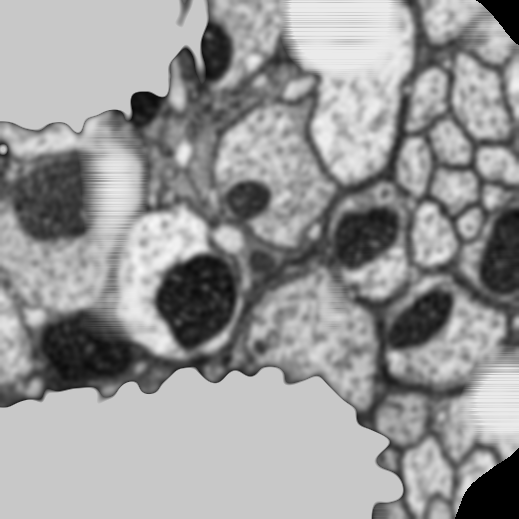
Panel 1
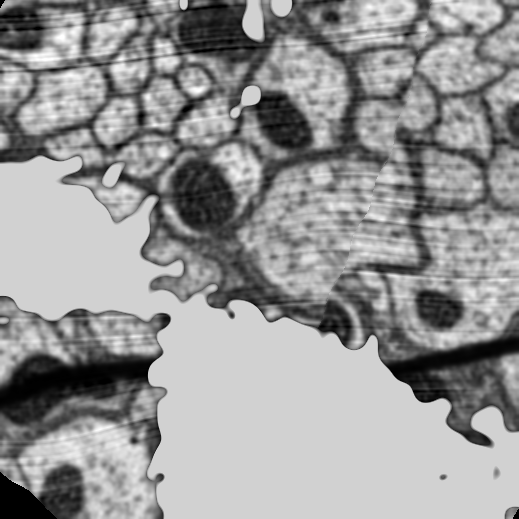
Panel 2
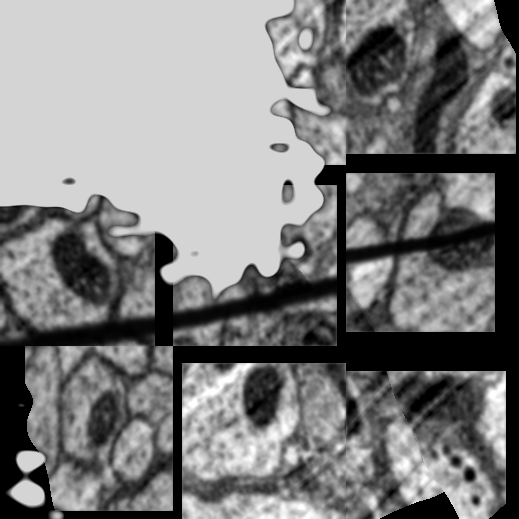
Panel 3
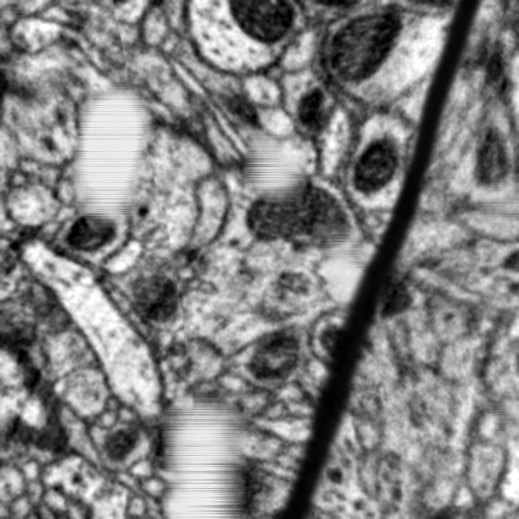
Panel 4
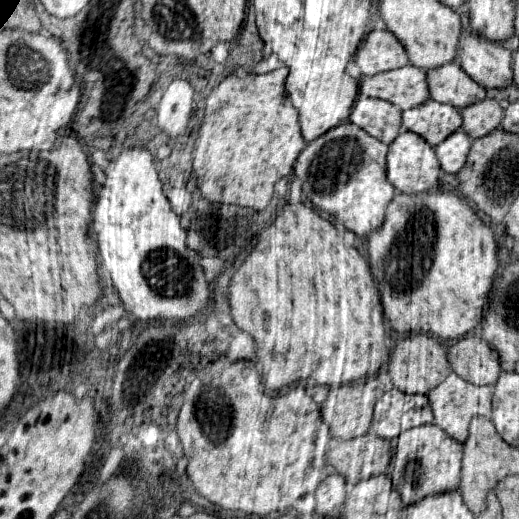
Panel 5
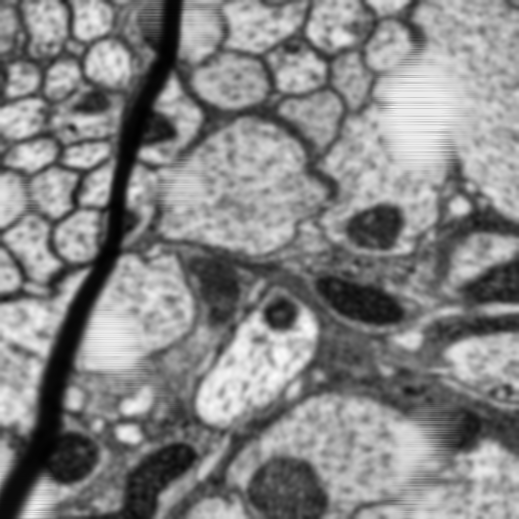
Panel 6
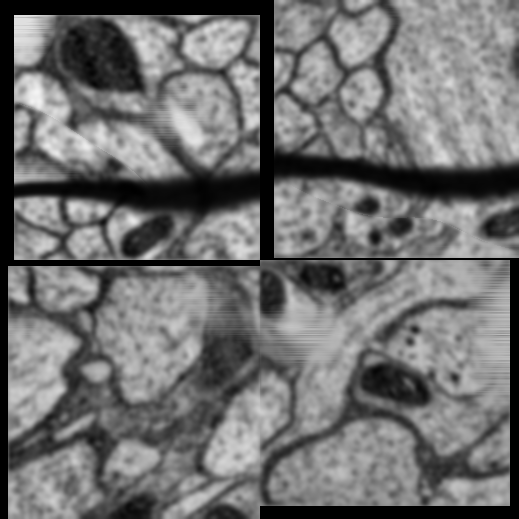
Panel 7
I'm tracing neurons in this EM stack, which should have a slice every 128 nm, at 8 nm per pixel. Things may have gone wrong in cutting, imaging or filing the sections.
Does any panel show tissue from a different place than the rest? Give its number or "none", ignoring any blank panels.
4

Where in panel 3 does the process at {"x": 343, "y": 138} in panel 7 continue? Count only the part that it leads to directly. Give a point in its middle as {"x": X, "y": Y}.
{"x": 157, "y": 396}

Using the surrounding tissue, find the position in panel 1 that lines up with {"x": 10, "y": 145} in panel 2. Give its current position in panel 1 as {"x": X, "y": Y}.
{"x": 434, "y": 20}

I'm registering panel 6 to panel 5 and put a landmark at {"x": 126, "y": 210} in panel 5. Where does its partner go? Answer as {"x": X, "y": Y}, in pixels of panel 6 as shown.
{"x": 256, "y": 367}

